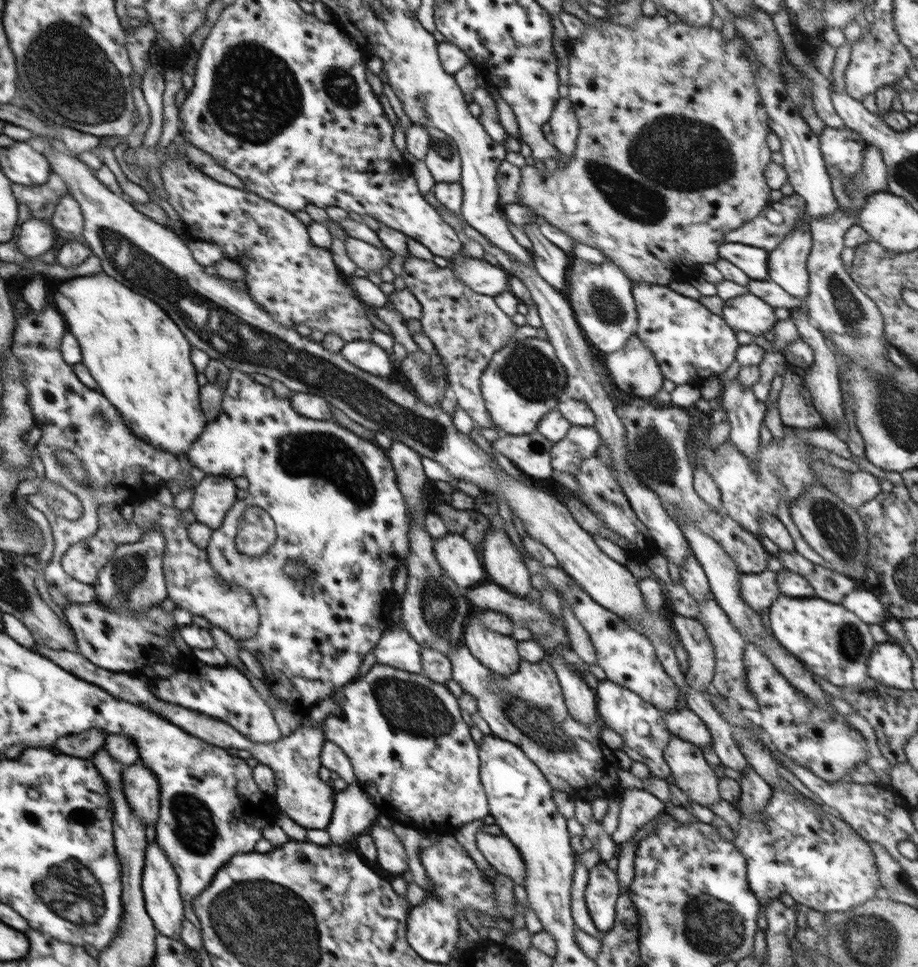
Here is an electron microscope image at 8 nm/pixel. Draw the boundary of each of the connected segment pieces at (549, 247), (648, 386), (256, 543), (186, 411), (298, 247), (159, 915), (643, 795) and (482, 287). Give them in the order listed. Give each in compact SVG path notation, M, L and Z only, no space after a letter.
M538 221L524 225L524 231L533 245L530 252L533 256L534 268L540 278L558 292L566 290L571 256L564 253L558 245L547 240L538 230L538 226Z
M636 333L622 350L606 356L606 368L612 382L632 396L651 399L664 384L658 361Z
M259 506L248 507L240 517L236 546L247 557L259 557L274 544L277 532L273 518Z
M104 270L102 274L94 274L94 276L80 276L80 278L74 278L70 282L64 282L64 284L58 285L52 294L52 300L55 302L57 309L61 312L67 332L70 332L74 338L76 338L81 348L82 360L81 363L86 366L90 371L90 374L94 377L96 384L98 384L98 390L104 394L104 396L118 409L118 412L123 416L123 420L130 426L130 430L137 435L138 438L145 440L148 444L151 444L154 448L160 448L174 454L178 457L180 454L186 454L193 446L197 438L203 433L205 426L207 425L207 418L201 407L199 390L201 386L196 380L197 370L191 361L192 345L186 339L186 336L182 334L182 330L176 326L175 322L170 318L169 314L166 314L165 310L162 310L158 303L152 302L149 298L130 290L127 286L124 286L121 282L106 276Z
M169 158L159 173L164 190L170 197L168 203L174 207L184 223L187 235L194 240L219 246L226 259L240 265L246 271L247 292L252 300L262 310L269 312L276 322L280 322L280 325L288 329L305 324L309 329L319 330L325 336L334 333L342 338L345 344L354 341L372 341L374 326L364 311L363 302L335 266L331 251L315 246L309 240L307 226L292 212L249 191L218 182L183 160Z
M156 841L147 843L141 885L145 896L145 909L152 919L154 928L158 933L172 938L172 940L181 940L181 928L185 917L183 898L179 893L179 878L168 857L164 854L164 850L158 846Z
M628 788L623 791L618 815L618 827L611 834L620 844L632 838L645 824L666 810L665 804L646 789Z
M470 258L460 264L451 262L450 268L454 269L456 277L461 280L462 284L478 294L496 296L509 288L510 274L483 259Z

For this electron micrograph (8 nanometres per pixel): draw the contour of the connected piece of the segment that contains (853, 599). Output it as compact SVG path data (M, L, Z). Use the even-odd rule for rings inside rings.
M854 590L854 592L846 594L842 600L842 606L848 608L850 612L854 612L866 624L882 625L890 617L890 614L884 610L885 606L881 600L866 590Z

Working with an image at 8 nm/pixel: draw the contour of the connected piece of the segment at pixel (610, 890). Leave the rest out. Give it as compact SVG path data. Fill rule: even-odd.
M599 862L589 870L585 901L599 931L606 933L614 926L617 900L621 893L618 875L606 862Z

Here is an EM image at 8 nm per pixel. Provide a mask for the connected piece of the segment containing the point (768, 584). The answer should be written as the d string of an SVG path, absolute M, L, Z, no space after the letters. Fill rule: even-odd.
M769 569L758 574L742 573L739 578L739 595L756 612L768 610L781 595L777 585L777 573Z

